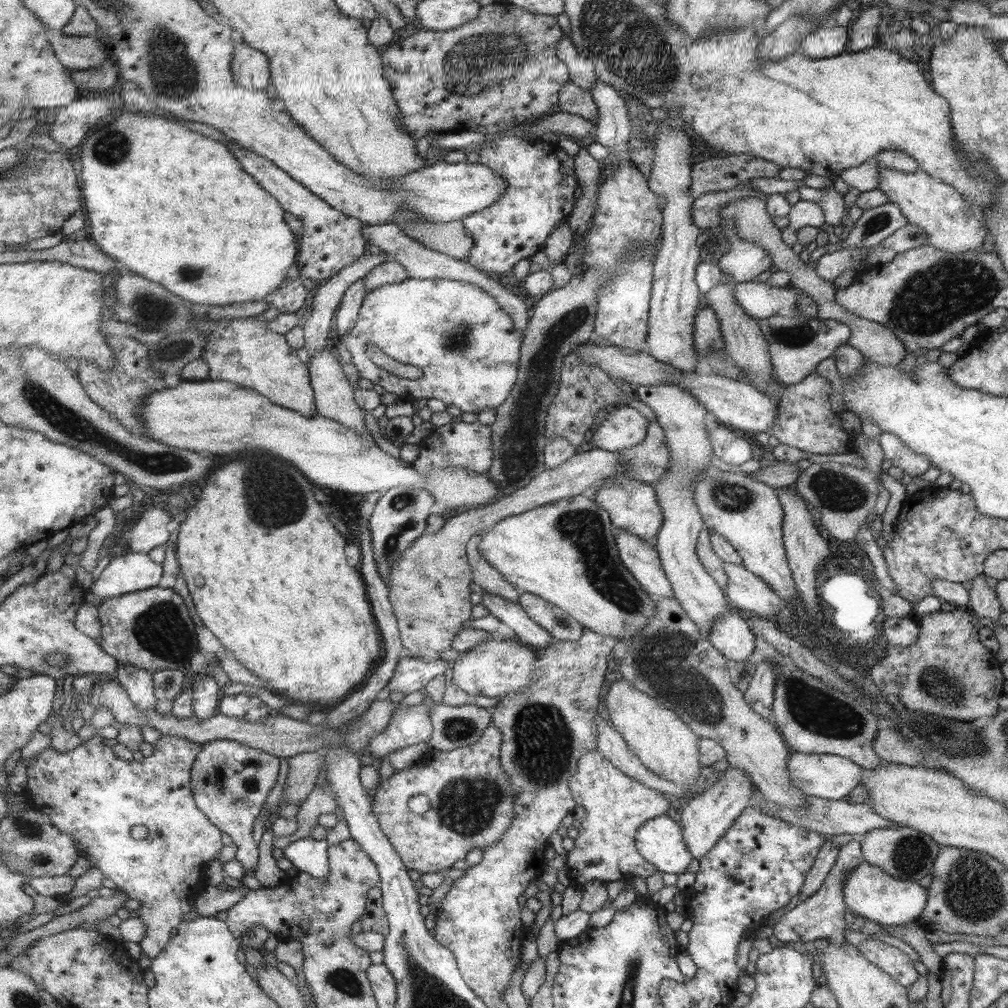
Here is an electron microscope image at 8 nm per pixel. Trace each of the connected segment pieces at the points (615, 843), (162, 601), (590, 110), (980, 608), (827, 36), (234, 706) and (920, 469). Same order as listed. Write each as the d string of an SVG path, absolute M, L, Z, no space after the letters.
M591 751L581 755L576 773L568 782L571 788L572 797L576 799L579 806L583 806L586 815L578 831L578 835L573 839L573 849L566 854L567 874L572 885L582 888L584 884L598 880L607 883L614 880L627 880L634 876L647 878L656 872L656 866L649 864L636 849L636 830L645 821L653 817L665 814L668 802L660 791L653 790L652 787L645 786L644 783L637 782L636 779L629 778L619 768L612 766L599 751Z
M157 586L108 598L98 608L103 625L102 650L119 663L129 663L135 668L147 670L147 673L167 669L186 672L190 658L199 651L186 604L173 588Z
M571 80L565 81L558 90L557 106L561 113L577 115L595 124L598 121L598 110L590 93Z
M980 573L971 581L967 608L973 615L979 616L983 623L990 625L997 622L1002 610L996 591L985 584L985 577L984 573Z
M819 26L800 43L800 51L809 58L831 58L848 48L848 27Z
M243 688L231 695L220 695L220 697L217 712L223 716L240 718L245 722L259 722L274 714L274 711L258 698L248 696Z
M881 432L877 438L884 458L891 460L893 466L901 468L911 477L919 477L932 463L925 455L914 453L900 438L891 433Z

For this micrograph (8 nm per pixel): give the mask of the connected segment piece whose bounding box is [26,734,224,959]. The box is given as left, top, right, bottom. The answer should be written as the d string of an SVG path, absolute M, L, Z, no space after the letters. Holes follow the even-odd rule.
M95 735L87 740L87 743L81 744L74 750L69 752L63 752L59 754L57 750L53 750L51 746L44 749L39 755L30 760L30 765L27 769L27 789L26 792L31 794L33 799L35 811L48 814L53 821L53 824L67 834L72 835L76 846L80 849L80 856L89 859L96 860L96 868L98 868L104 878L108 878L115 885L116 889L127 893L131 899L140 902L141 905L136 910L136 917L141 919L141 922L147 926L147 930L144 937L138 942L142 953L148 956L149 959L155 958L157 954L164 949L164 946L171 939L171 930L177 928L180 922L183 921L185 914L189 914L193 910L193 904L199 895L199 892L205 888L206 876L203 876L203 872L206 872L207 862L212 861L218 856L224 845L221 843L220 830L213 826L212 822L204 815L204 813L196 806L195 796L192 794L191 787L191 770L196 763L196 758L200 754L200 750L203 748L200 743L191 742L189 739L181 738L175 735L161 735L158 741L153 743L153 752L149 756L145 756L141 762L137 760L121 760L115 756L113 748L111 748L111 742L107 742L103 736ZM136 824L143 825L147 828L147 836L141 838L141 840L133 839L131 836L131 830Z

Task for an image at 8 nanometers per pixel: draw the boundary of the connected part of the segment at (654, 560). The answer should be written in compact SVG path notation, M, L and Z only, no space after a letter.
M618 529L615 536L619 560L632 573L633 578L653 598L673 597L671 583L661 566L659 553L637 535Z

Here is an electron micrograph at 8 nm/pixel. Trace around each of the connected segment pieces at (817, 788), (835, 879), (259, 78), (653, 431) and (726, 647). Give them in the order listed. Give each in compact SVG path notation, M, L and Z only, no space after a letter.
M790 752L788 774L791 775L792 786L804 791L807 796L822 799L842 799L863 776L863 770L848 759L829 754L802 754Z
M857 837L848 843L840 846L840 853L837 854L836 862L829 870L828 876L819 885L819 888L809 896L807 900L802 900L795 906L785 912L777 921L772 924L772 934L781 942L813 942L823 938L827 943L832 945L842 945L847 943L843 936L843 911L845 902L842 895L841 883L842 878L857 864L863 862L860 851L860 841Z
M245 42L235 45L232 54L234 78L247 89L263 91L271 81L268 57Z
M655 420L648 422L647 436L643 441L631 448L620 450L615 453L617 453L620 458L620 460L618 460L618 472L614 472L610 478L604 478L604 480L612 479L613 477L627 476L628 479L640 480L641 482L648 483L653 487L654 484L668 472L669 460L671 460L667 441L664 438L663 428L660 427Z
M732 610L717 618L707 637L726 660L733 662L747 661L754 649L754 636L749 632L746 620Z

